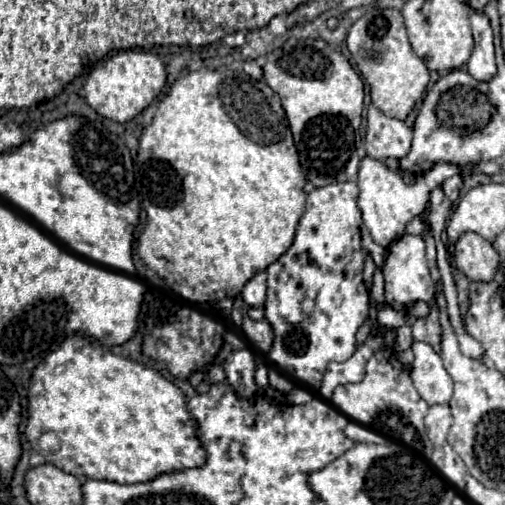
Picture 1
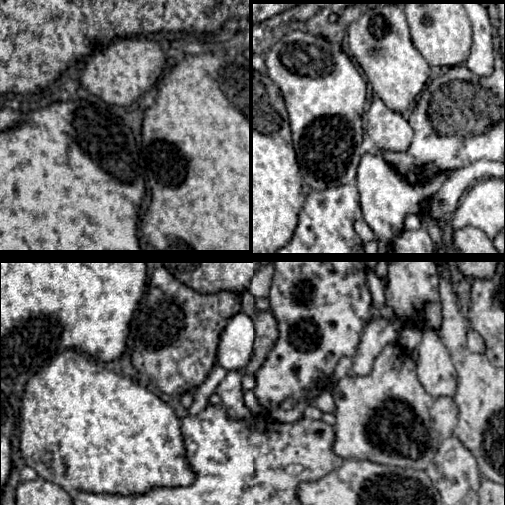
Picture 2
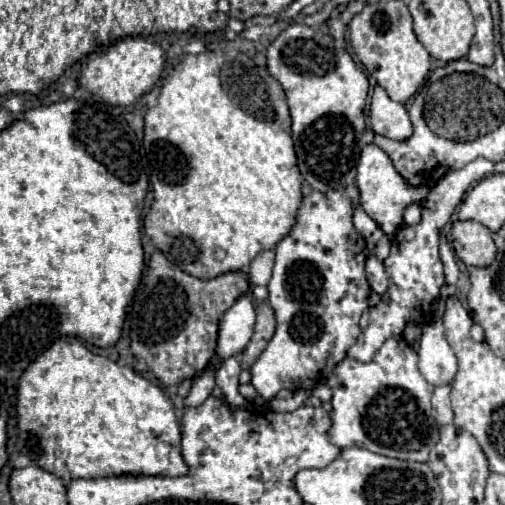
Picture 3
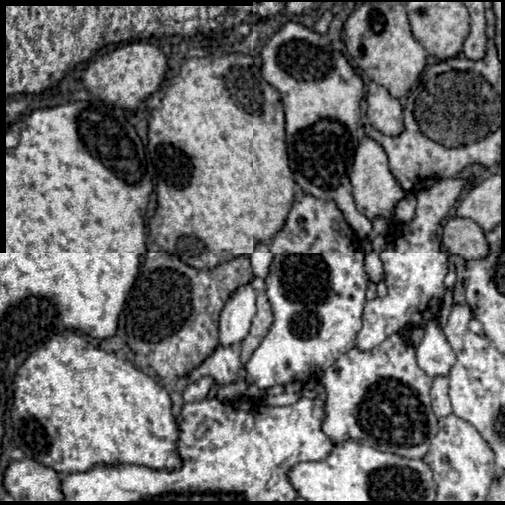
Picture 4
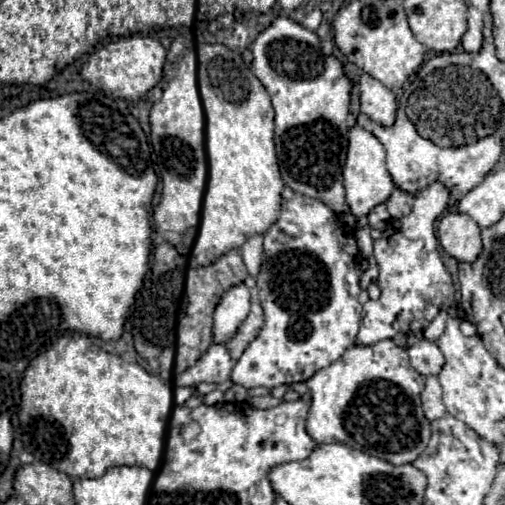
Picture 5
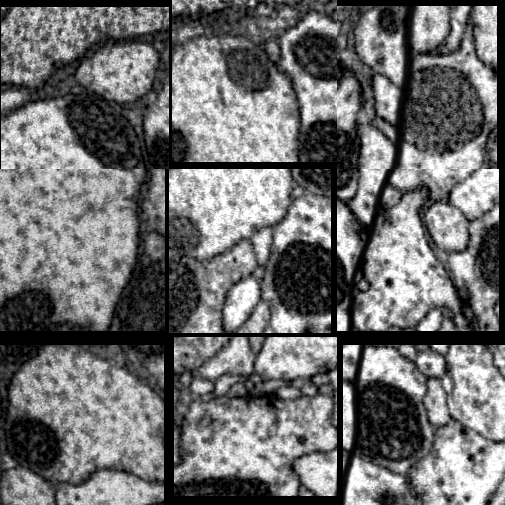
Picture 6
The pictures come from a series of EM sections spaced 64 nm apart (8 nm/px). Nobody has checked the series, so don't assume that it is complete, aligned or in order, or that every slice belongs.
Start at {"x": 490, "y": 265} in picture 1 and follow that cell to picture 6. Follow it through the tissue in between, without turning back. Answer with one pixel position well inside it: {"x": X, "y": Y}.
{"x": 449, "y": 226}

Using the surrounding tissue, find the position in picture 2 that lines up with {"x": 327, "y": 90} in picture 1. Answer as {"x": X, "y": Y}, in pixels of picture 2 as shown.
{"x": 329, "y": 87}

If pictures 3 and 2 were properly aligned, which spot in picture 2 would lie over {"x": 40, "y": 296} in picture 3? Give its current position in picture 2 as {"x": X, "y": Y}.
{"x": 41, "y": 306}

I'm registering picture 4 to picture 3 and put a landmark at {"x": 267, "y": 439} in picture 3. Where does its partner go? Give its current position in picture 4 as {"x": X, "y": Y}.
{"x": 267, "y": 434}

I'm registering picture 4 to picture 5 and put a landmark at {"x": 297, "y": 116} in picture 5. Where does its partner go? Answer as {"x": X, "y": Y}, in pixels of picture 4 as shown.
{"x": 307, "y": 118}

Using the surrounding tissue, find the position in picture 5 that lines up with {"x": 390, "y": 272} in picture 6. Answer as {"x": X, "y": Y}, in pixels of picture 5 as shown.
{"x": 399, "y": 280}

